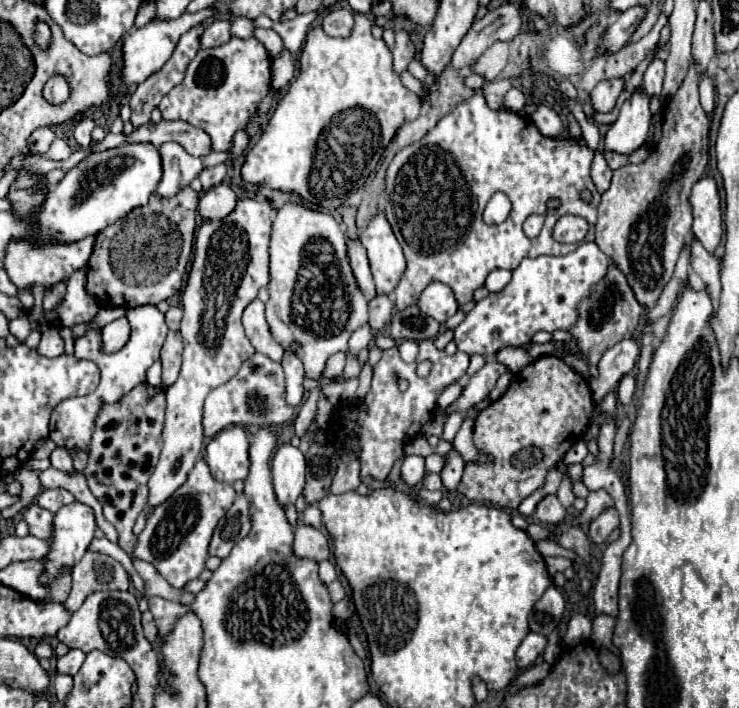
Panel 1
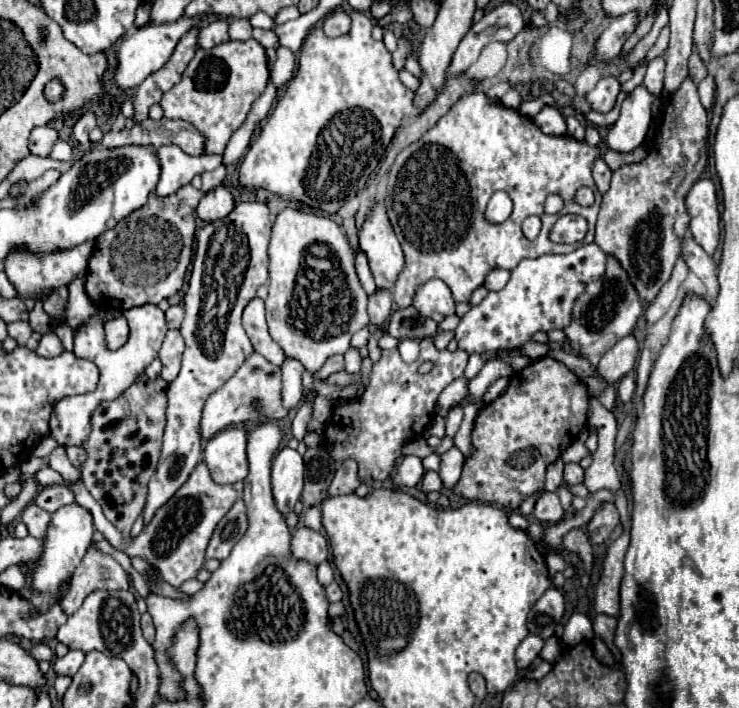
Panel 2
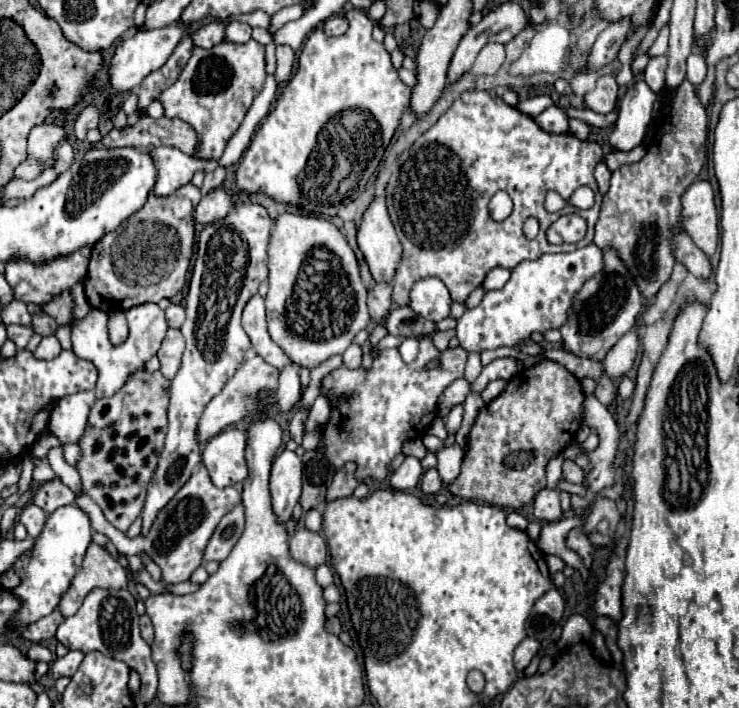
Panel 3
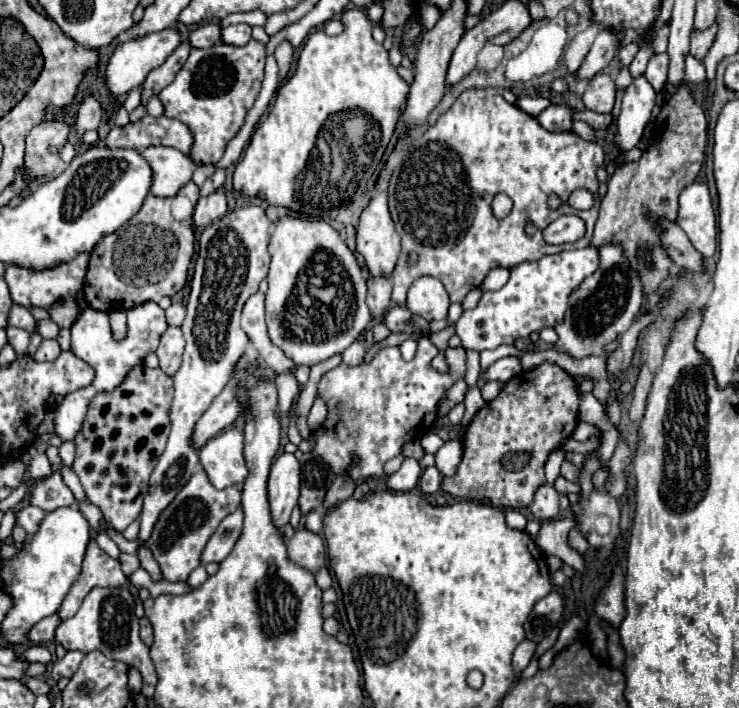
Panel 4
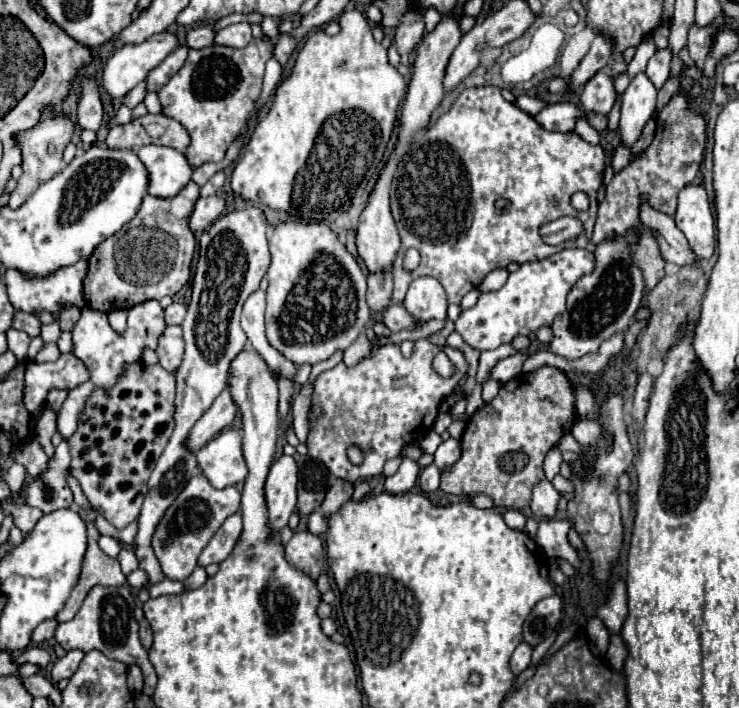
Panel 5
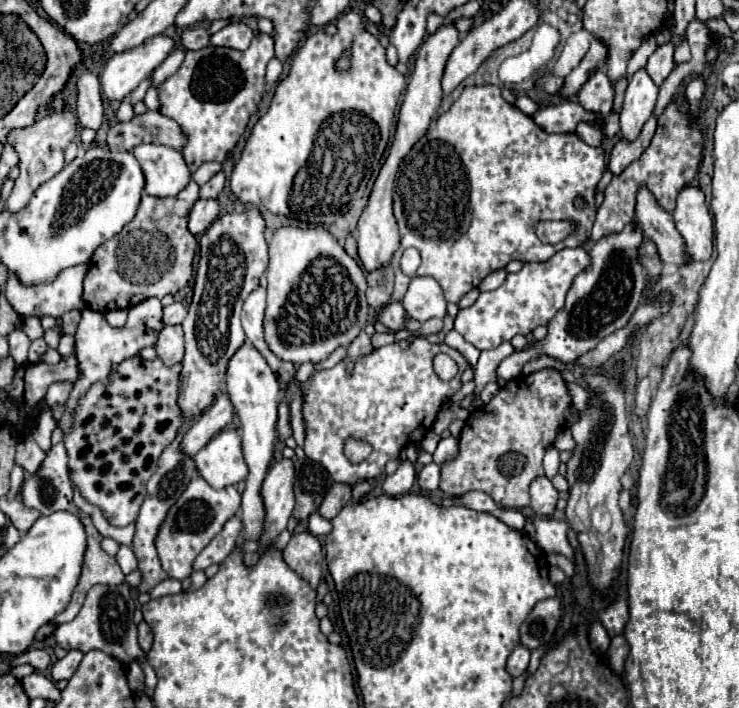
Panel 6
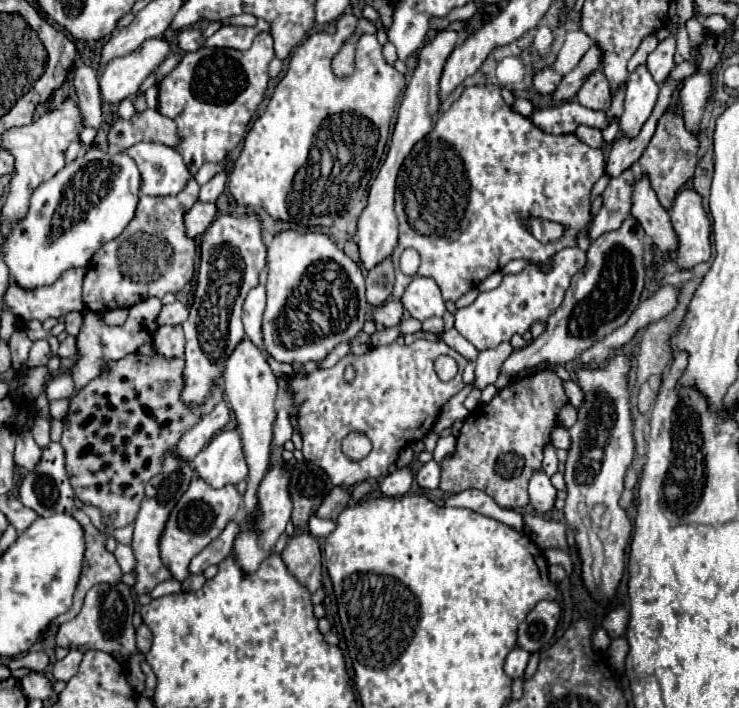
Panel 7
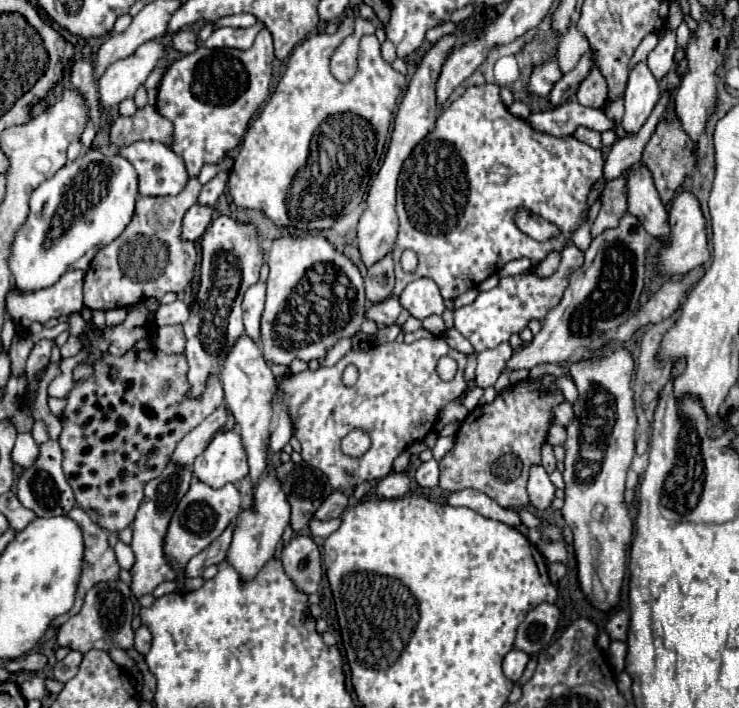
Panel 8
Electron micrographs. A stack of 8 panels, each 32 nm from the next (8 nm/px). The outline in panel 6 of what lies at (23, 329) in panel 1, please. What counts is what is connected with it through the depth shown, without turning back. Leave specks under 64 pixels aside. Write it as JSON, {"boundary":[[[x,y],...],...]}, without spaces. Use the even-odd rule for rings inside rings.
{"boundary":[[[12,330],[8,334],[8,342],[10,342],[10,354],[16,360],[16,366],[22,366],[28,362],[28,346],[30,346],[30,338],[22,332],[22,330]]]}

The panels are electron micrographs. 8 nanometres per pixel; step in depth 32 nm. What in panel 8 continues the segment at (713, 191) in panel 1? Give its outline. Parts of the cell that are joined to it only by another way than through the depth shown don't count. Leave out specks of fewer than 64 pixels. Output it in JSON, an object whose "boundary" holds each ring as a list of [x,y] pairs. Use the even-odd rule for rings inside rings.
{"boundary":[[[680,192],[670,210],[668,210],[668,222],[670,222],[670,230],[672,230],[672,242],[668,248],[660,250],[660,262],[664,268],[664,276],[672,276],[672,274],[686,274],[694,268],[698,268],[700,264],[710,260],[710,248],[708,248],[708,234],[706,234],[706,218],[704,212],[700,208],[698,198],[692,192]]]}

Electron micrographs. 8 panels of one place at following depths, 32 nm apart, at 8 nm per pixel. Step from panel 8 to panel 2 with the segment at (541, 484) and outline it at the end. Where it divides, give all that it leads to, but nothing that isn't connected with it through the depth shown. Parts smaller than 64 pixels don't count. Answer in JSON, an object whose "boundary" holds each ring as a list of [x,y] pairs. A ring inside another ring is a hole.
{"boundary":[[[542,492],[536,506],[534,506],[534,516],[542,524],[558,524],[564,518],[564,508],[558,500],[556,492]]]}

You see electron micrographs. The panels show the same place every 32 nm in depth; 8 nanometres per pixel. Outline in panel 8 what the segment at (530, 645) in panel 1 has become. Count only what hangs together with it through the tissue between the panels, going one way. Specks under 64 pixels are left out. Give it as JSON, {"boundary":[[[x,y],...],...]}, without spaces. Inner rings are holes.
{"boundary":[[[520,650],[508,652],[506,658],[504,658],[504,664],[502,664],[504,674],[506,674],[512,682],[516,682],[516,680],[522,676],[522,672],[524,672],[524,668],[526,668],[526,664],[528,664],[528,658],[530,658],[530,656],[528,656],[526,652],[520,652]]]}

